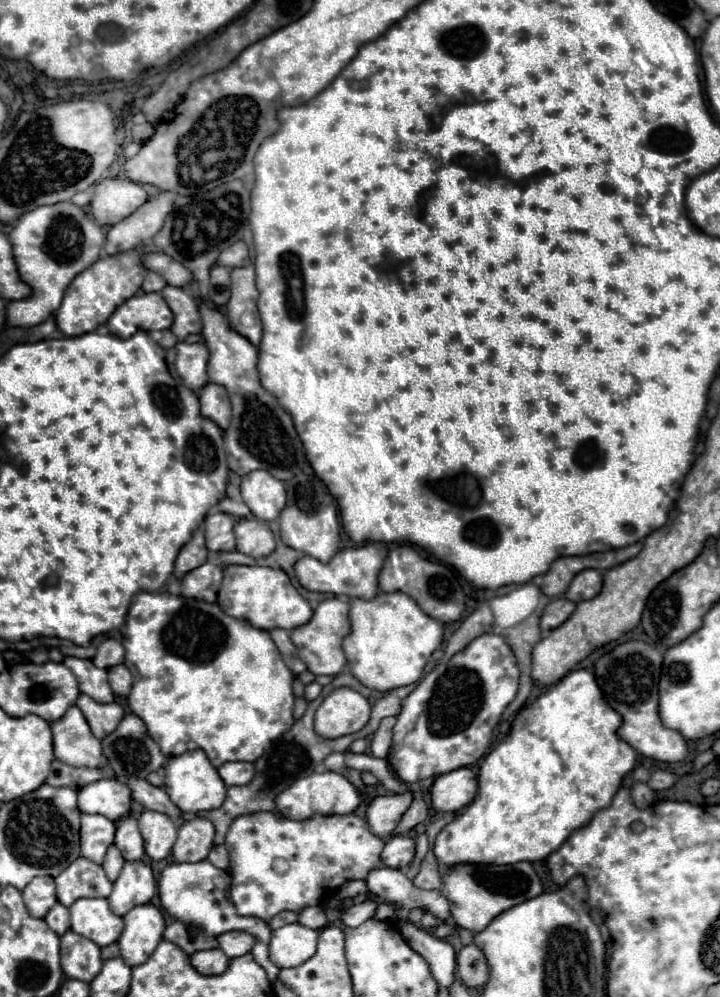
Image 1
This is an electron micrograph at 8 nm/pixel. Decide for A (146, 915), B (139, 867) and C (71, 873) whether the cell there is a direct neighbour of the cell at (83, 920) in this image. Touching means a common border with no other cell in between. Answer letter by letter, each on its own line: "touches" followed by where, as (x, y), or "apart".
A: touches (122, 930)
B: touches (112, 910)
C: touches (87, 897)

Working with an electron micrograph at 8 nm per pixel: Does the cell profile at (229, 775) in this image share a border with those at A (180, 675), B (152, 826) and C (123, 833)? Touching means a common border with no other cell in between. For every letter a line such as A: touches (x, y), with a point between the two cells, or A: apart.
A: touches (236, 761)
B: apart
C: apart

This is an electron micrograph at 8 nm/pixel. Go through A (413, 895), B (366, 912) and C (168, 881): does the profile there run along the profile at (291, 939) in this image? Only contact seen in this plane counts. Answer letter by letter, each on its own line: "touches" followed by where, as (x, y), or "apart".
A: apart
B: apart
C: touches (268, 952)

